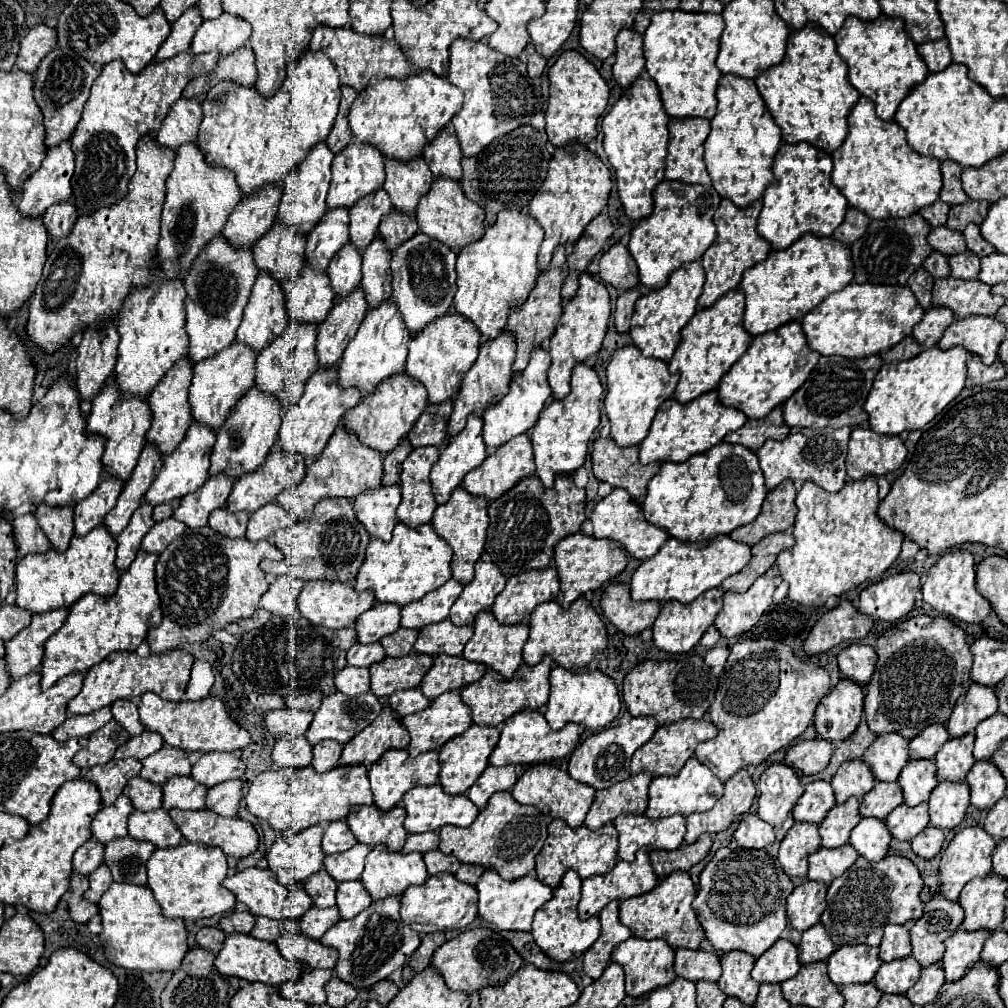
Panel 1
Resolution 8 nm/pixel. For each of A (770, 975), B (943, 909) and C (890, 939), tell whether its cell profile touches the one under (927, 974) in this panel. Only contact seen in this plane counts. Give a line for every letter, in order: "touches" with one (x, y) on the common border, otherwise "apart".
A: apart
B: touches (931, 964)
C: apart

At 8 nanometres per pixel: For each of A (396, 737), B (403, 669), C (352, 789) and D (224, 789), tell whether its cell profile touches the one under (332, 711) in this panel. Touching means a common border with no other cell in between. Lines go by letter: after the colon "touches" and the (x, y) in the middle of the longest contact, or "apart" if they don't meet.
A: touches (366, 727)
B: touches (376, 695)
C: apart
D: apart

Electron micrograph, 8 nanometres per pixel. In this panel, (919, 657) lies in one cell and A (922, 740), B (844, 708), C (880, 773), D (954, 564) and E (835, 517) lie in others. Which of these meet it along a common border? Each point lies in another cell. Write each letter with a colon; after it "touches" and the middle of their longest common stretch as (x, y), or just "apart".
A: touches (925, 728)
B: touches (863, 702)
C: touches (895, 733)
D: touches (941, 615)
E: apart

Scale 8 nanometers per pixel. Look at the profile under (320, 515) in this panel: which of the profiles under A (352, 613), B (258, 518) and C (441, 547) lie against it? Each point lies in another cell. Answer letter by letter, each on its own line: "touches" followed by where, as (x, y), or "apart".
A: touches (329, 580)
B: touches (286, 527)
C: touches (363, 561)

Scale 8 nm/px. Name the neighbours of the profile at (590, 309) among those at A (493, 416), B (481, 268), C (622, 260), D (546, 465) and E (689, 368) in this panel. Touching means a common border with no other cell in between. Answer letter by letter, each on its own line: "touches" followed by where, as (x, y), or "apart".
A: touches (548, 371)
B: apart
C: touches (602, 281)
D: touches (569, 383)
E: apart

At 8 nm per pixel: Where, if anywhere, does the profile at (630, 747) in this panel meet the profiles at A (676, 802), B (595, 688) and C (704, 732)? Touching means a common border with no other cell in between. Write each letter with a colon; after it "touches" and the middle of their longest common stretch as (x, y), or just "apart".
A: apart
B: touches (599, 730)
C: touches (637, 749)

